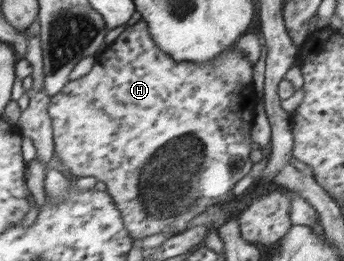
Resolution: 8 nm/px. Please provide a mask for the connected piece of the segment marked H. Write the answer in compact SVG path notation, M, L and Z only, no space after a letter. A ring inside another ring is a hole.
M140 19L133 26L126 26L117 38L108 44L106 50L95 56L95 63L84 76L70 78L54 96L50 96L47 114L52 128L53 152L56 153L60 164L77 179L93 177L96 181L106 185L105 192L121 211L125 229L129 230L130 238L143 239L145 236L158 234L158 232L170 232L172 235L181 233L194 216L204 212L214 202L227 203L230 201L233 198L232 188L252 166L248 160L248 154L250 154L250 144L252 144L250 126L252 126L252 118L254 118L252 110L254 110L256 96L254 96L254 90L248 88L248 86L252 86L250 74L252 74L252 66L248 64L245 54L237 48L218 55L212 62L204 65L194 61L178 62L174 60L157 46L149 34L146 21ZM230 136L238 136L234 150L230 150Z

